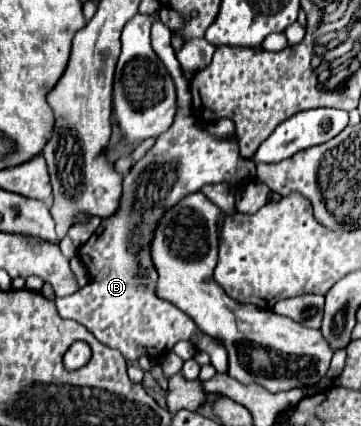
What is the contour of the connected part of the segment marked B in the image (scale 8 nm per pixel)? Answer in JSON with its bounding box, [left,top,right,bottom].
[55,20,255,374]

